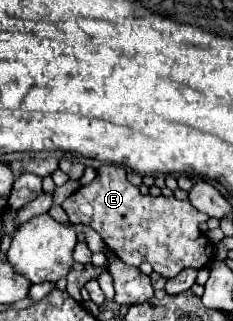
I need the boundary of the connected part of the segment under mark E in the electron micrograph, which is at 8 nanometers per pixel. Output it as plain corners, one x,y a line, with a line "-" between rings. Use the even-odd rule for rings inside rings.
99,167
95,181
83,185
69,199
65,199
63,209
71,223
93,227
123,263
139,267
143,261
147,261
153,271
165,279
175,277
183,269
207,267
213,261
213,255
209,253
209,239
203,237
199,229
199,225
209,217
197,211
187,199
179,201
163,195
141,195
139,187
127,181
123,167

